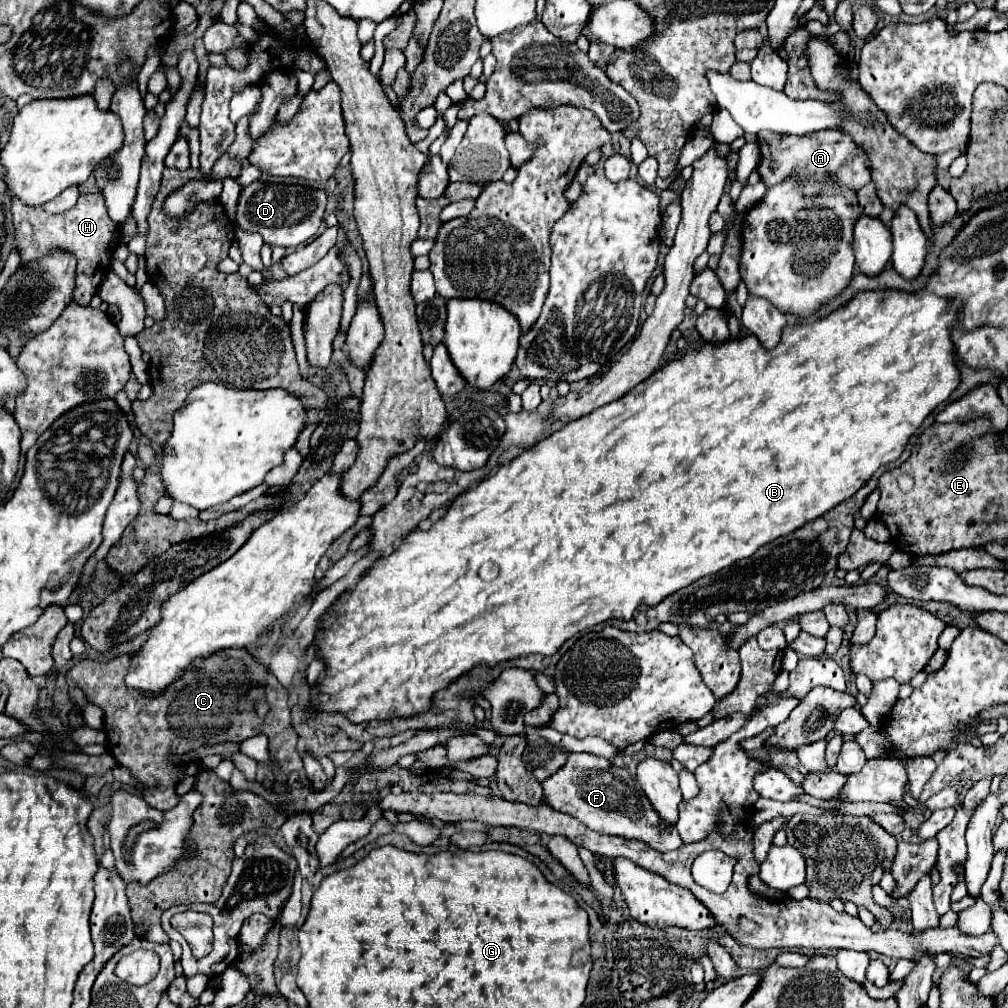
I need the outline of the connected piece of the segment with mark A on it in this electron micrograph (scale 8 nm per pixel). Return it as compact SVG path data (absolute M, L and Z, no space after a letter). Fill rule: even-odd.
M841 129L817 131L813 135L801 135L801 137L795 135L783 137L773 131L761 131L757 139L761 149L759 173L761 179L767 183L767 187L781 183L785 177L797 177L803 181L805 193L813 195L819 191L819 183L827 183L829 179L841 183L843 187L853 189L861 189L865 183L871 181L871 169L865 151L851 139L849 133L843 133Z

